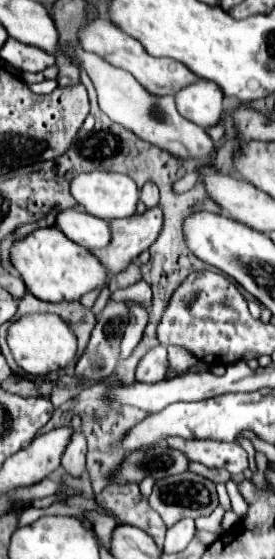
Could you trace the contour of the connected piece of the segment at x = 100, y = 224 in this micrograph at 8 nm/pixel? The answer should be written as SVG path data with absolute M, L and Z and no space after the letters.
M65 210L57 216L57 228L75 244L97 250L111 244L111 226L107 220L91 216L83 210Z

